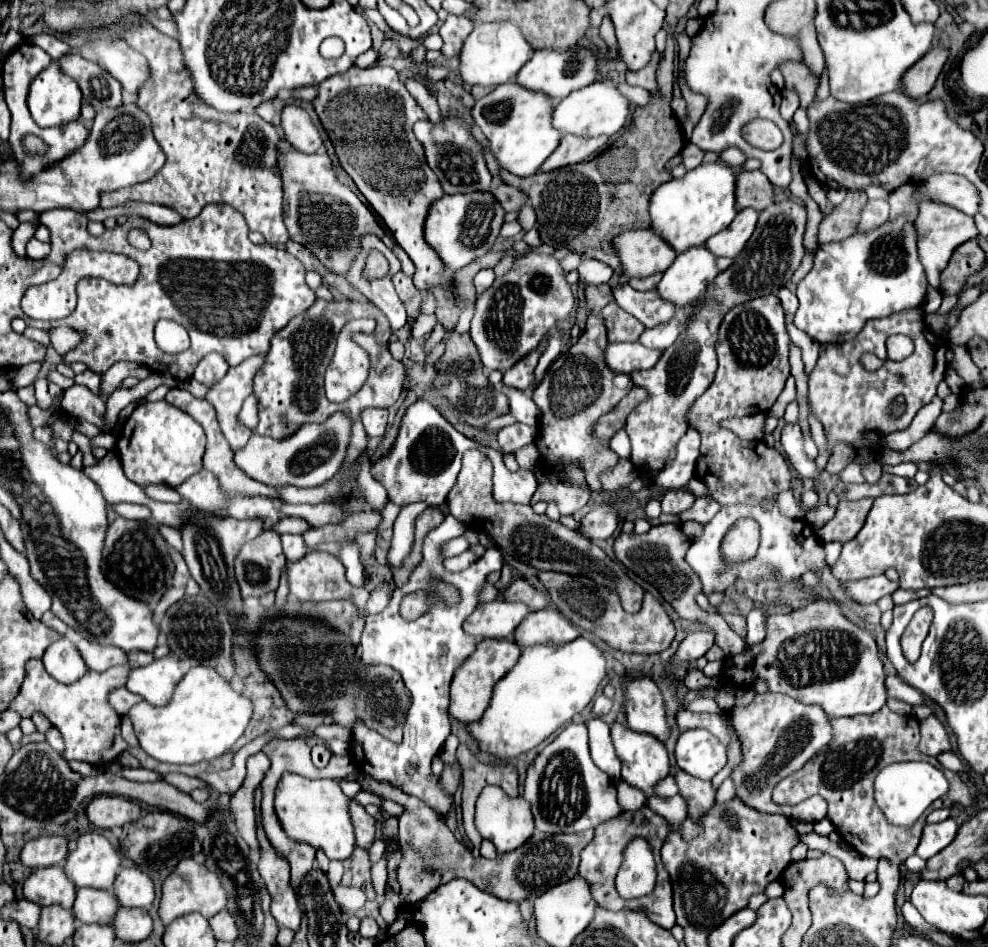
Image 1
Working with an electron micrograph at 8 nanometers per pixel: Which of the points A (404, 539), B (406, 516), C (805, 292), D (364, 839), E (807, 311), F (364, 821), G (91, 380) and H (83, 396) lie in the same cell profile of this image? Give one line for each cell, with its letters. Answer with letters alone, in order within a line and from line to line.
A B
C E
D F
G
H

